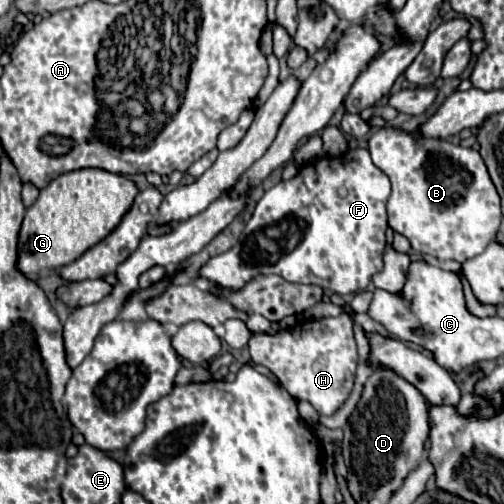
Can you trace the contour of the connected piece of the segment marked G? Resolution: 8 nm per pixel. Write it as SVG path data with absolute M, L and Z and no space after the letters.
M78 169L58 175L40 191L38 201L26 209L18 243L18 269L26 277L36 277L42 269L58 269L72 263L120 225L136 195L134 181L104 169Z

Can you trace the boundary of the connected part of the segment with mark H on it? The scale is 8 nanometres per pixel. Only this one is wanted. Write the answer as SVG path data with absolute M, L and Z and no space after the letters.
M342 313L340 317L310 319L294 325L292 329L280 331L274 337L256 333L248 347L254 363L268 367L292 397L312 403L320 415L334 415L354 387L358 351L348 313Z

